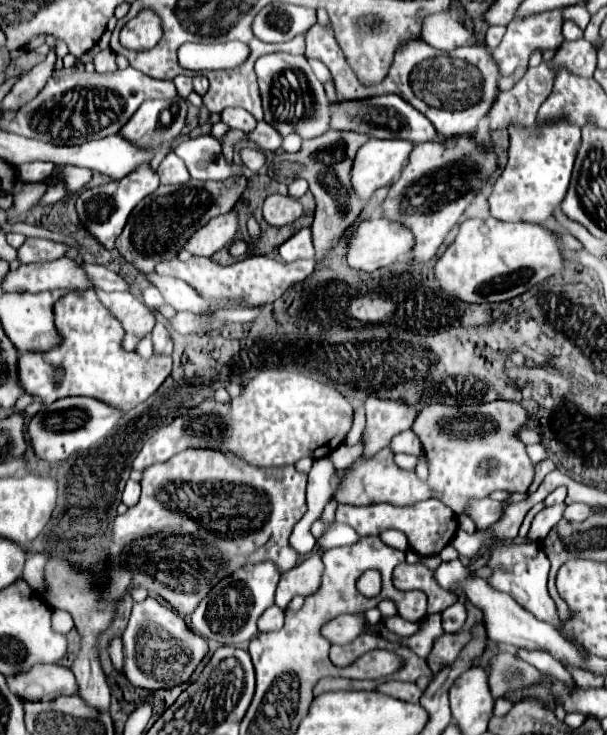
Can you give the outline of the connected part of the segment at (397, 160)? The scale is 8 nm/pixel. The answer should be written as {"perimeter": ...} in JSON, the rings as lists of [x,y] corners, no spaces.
{"perimeter":[[[369,139],[357,153],[353,165],[353,187],[359,197],[369,199],[379,187],[389,185],[401,175],[409,153],[413,151],[411,141],[401,139]]]}

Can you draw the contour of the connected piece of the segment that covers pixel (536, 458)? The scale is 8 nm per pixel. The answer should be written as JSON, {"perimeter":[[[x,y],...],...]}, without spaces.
{"perimeter":[[[527,445],[527,455],[533,463],[541,463],[549,457],[549,451],[543,445]]]}

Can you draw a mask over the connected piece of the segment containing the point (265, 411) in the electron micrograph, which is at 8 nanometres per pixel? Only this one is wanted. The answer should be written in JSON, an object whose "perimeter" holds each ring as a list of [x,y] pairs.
{"perimeter":[[[285,369],[261,371],[243,385],[239,397],[227,403],[215,399],[201,401],[187,415],[175,417],[169,425],[157,429],[139,451],[133,469],[143,471],[155,461],[167,461],[185,449],[233,453],[253,467],[295,465],[303,457],[321,459],[333,453],[345,441],[351,425],[353,407],[335,387]]]}

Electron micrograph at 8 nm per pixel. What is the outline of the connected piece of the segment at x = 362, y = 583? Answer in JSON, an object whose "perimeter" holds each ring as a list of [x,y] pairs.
{"perimeter":[[[367,571],[356,585],[365,597],[375,597],[381,591],[381,577],[377,571]]]}

